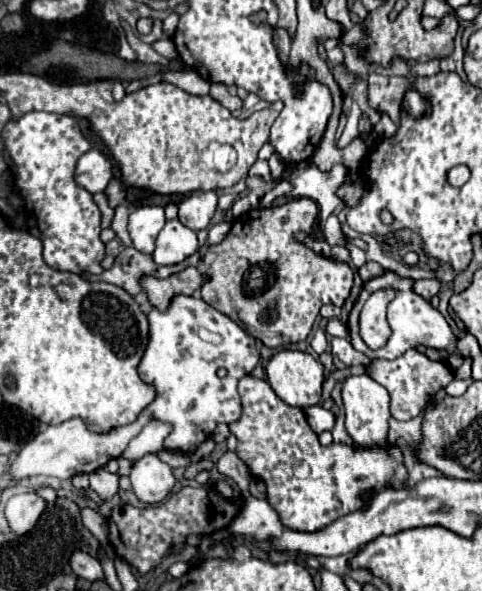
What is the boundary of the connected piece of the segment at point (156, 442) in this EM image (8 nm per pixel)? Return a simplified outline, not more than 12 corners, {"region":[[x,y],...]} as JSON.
{"region":[[151,420],[123,450],[137,462],[163,450],[171,426]]}

